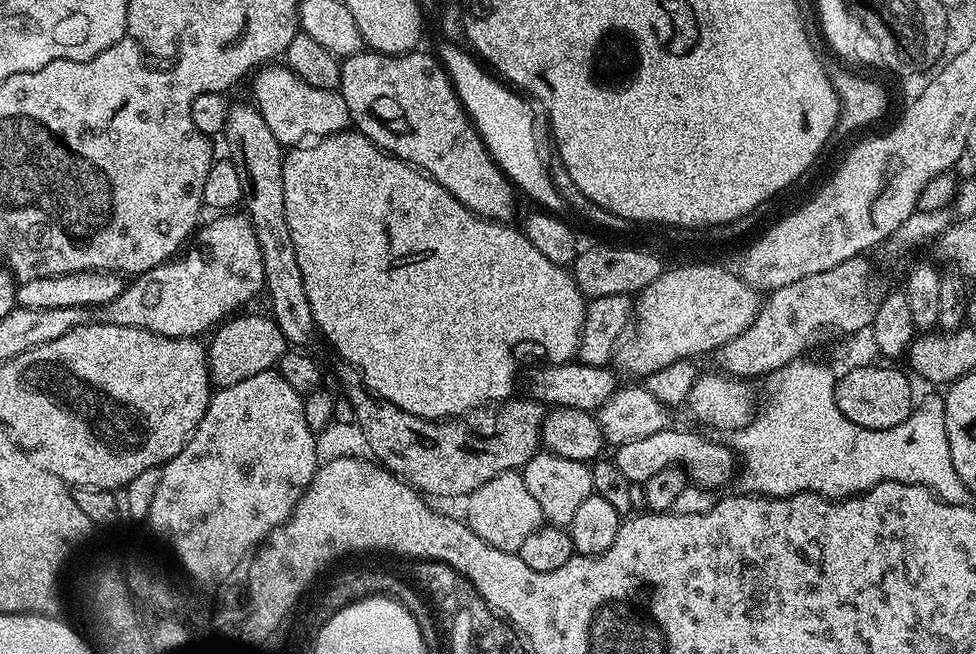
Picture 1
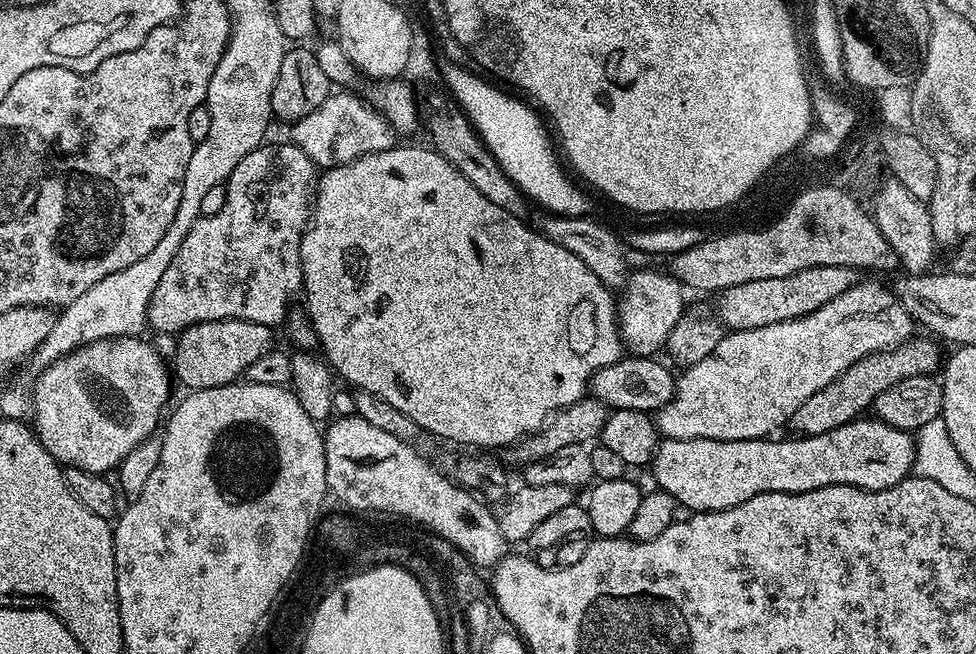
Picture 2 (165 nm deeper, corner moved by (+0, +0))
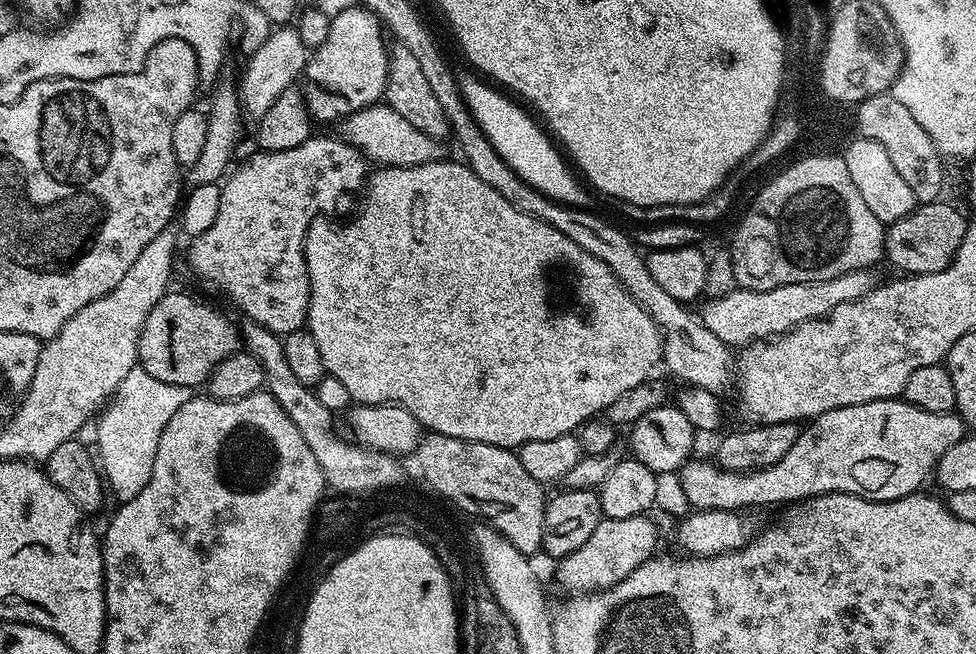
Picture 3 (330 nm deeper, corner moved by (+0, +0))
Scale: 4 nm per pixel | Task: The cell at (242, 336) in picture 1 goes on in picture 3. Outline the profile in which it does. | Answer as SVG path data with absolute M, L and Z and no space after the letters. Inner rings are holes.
M169 290L154 310L146 314L138 342L138 364L146 370L146 374L158 378L158 382L196 390L199 384L200 387L207 385L217 366L241 348L241 329L235 328L222 313L215 312L208 304L196 304L195 298L184 292Z

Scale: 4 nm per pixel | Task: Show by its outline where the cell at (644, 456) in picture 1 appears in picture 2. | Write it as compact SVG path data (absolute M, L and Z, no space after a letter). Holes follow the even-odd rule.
M857 418L838 426L826 434L800 436L796 440L670 440L665 439L657 447L650 461L655 487L669 492L681 509L692 512L713 512L738 506L754 494L767 492L805 492L831 484L849 484L868 490L886 489L902 482L913 471L916 463L916 442L913 433L903 432L875 418Z

